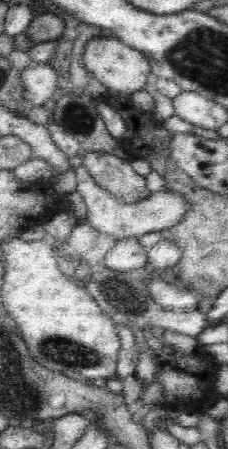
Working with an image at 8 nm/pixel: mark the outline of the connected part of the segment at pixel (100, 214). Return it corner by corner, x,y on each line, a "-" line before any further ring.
80,166
74,169
76,175
76,191
81,194
86,208
85,222
98,234
121,240
123,238
140,237
147,232
157,232
176,223
185,212
185,201
174,192
159,191
135,204
117,200
111,193
99,188
89,173

